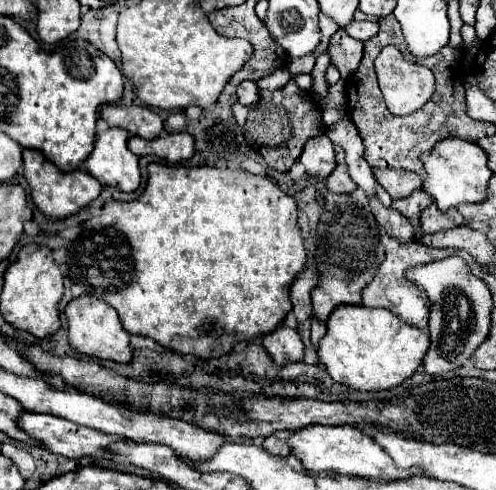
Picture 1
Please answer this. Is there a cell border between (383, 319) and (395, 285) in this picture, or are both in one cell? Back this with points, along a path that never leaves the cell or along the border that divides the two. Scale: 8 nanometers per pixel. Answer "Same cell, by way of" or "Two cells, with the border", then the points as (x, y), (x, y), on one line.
Two cells, with the border (361, 305), (368, 308), (385, 308), (390, 310), (392, 314), (396, 314), (404, 322), (428, 331)

